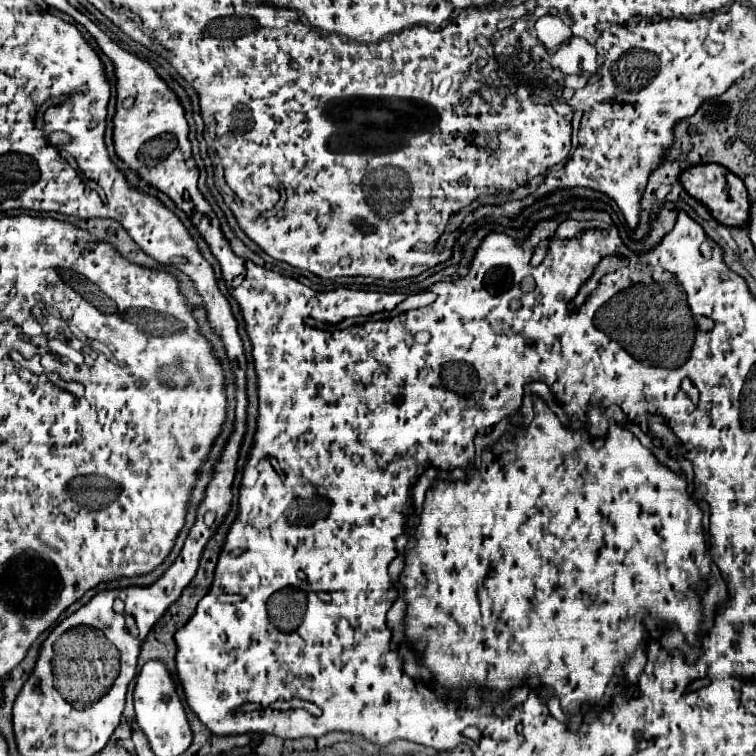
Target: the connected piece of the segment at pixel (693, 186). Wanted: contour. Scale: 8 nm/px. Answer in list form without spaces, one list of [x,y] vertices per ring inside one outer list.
[[[697,164],[689,166],[679,174],[681,186],[699,202],[703,202],[711,214],[725,226],[745,226],[747,224],[747,208],[751,206],[747,198],[747,188],[739,176],[727,172],[721,164]]]

